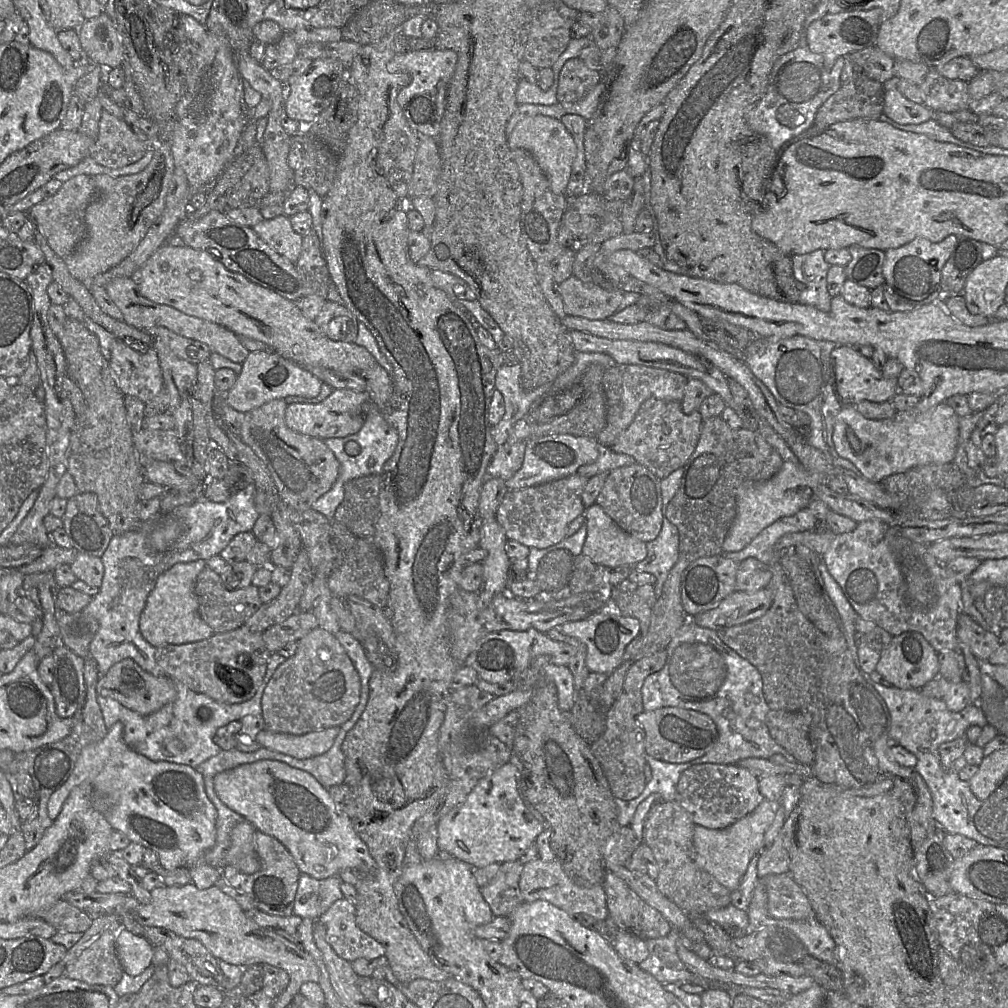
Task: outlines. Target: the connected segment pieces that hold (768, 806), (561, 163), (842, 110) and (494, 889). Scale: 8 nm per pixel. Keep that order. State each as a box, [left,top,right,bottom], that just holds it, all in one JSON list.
[[693,799,775,890],[508,115,576,195],[813,74,884,129],[480,860,523,917]]

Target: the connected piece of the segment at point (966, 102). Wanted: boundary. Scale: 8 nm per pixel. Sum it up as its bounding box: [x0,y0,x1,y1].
[919,69,1005,116]

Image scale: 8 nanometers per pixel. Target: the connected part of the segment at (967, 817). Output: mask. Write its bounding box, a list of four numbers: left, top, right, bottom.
[875,684,999,848]

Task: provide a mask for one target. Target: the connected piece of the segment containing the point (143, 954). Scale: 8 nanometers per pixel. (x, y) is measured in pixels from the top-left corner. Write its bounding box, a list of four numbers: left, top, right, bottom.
[116,928,154,976]

